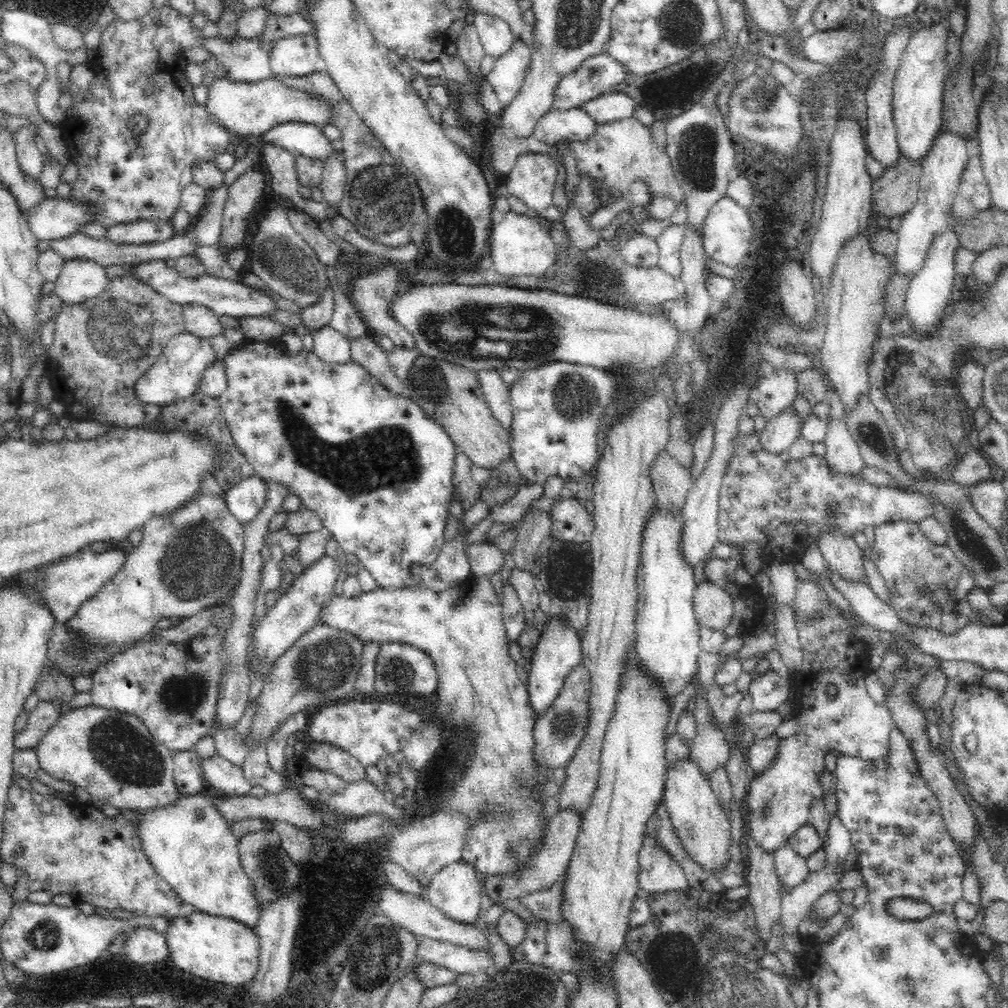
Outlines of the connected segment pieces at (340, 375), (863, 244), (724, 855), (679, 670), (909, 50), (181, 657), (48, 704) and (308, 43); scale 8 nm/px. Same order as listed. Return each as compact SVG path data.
M245 341L233 346L222 361L227 376L227 390L219 395L218 400L235 446L252 467L254 475L264 480L275 480L285 486L288 492L300 498L302 506L316 513L324 530L333 535L340 548L345 553L352 553L358 557L359 562L362 562L376 580L378 587L388 590L420 588L422 586L420 579L414 577L411 570L417 565L430 566L438 558L445 543L444 520L448 518L450 500L454 498L452 475L454 475L454 456L457 448L444 428L436 423L436 420L428 418L428 415L424 414L424 408L414 403L408 394L403 396L390 394L388 388L380 384L375 376L353 360L340 364L328 363L320 360L313 352L302 350L294 354L284 351L282 347L276 348L266 341Z
M870 222L869 225L865 227L865 231L860 234L860 236L852 237L851 241L846 241L843 244L843 249L839 250L839 257L835 258L835 270L834 273L831 274L831 285L828 286L828 290L825 290L825 298L827 298L827 326L822 348L820 350L820 357L822 357L822 371L824 372L824 376L826 377L826 380L828 381L830 386L836 389L836 393L838 393L842 401L842 405L844 408L844 416L842 417L843 421L846 416L850 416L850 414L852 414L852 409L856 408L858 400L860 400L862 396L866 396L869 394L868 369L866 369L868 363L866 362L868 362L868 360L870 360L870 356L872 356L872 344L874 343L875 337L877 336L876 326L880 324L880 318L884 316L884 299L886 298L886 296L884 296L885 285L891 279L891 273L893 272L892 259L887 257L886 255L882 255L874 251L874 249L872 249L872 245L870 245L870 236L878 231L878 229L876 230L876 227L874 227L876 226L876 223L878 222Z
M689 757L667 766L663 800L682 848L696 865L716 875L730 859L730 822L711 789L709 779L705 778L701 768Z
M656 506L649 518L645 520L645 530L641 532L640 564L636 574L636 588L638 589L637 613L635 620L635 654L639 662L652 672L652 676L663 682L663 690L667 691L667 698L674 704L676 696L686 686L693 682L692 676L698 669L698 656L701 654L698 644L699 627L693 609L693 596L697 587L693 567L683 557L684 528L682 511L674 507Z
M929 23L928 26L913 31L894 76L892 116L897 130L899 152L908 161L924 160L942 128L943 87L948 74L947 38L948 28L941 23Z
M156 629L149 634L151 639L141 639L125 651L114 653L106 664L100 664L100 668L90 675L92 704L134 714L142 719L144 726L147 726L158 742L164 743L173 752L193 750L196 742L210 733L216 714L220 690L218 684L223 678L223 663L220 661L222 632L211 637L194 635L179 643L170 643L156 637Z
M41 700L37 707L28 714L26 728L22 732L15 733L13 740L15 748L35 748L48 732L51 726L58 722L62 702L59 700Z
M314 33L294 35L278 40L269 54L269 65L274 75L306 76L326 68L320 57Z

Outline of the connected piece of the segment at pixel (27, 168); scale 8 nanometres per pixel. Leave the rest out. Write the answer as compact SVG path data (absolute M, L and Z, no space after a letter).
M27 127L19 128L14 132L15 151L17 154L22 175L28 176L28 179L34 179L39 182L39 176L42 172L43 157L36 147L34 135Z

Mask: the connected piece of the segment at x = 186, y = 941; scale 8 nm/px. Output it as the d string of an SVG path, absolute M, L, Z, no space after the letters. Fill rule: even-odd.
M195 911L190 916L170 920L166 943L172 964L194 976L230 987L247 986L259 969L259 937L255 929L236 919L203 914Z

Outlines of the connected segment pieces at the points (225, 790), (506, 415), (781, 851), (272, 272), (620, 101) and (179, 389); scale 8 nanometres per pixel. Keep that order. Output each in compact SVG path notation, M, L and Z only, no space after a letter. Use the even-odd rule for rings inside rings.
M216 752L209 759L200 760L202 776L218 794L226 796L246 796L251 784L245 779L240 766L232 764Z
M476 370L475 375L493 416L509 432L513 420L511 399L509 387L502 381L500 371Z
M790 843L780 846L773 854L775 868L783 895L807 880L811 871L807 868L807 859L802 859Z
M287 208L271 209L259 224L258 234L252 238L247 251L250 273L259 276L272 292L292 300L301 308L306 308L321 299L330 280L325 266L320 262L314 249L293 229Z
M616 88L586 101L581 109L587 112L597 124L602 124L612 120L630 118L635 113L636 102L624 92L618 92Z
M186 330L177 334L168 341L156 362L138 378L135 385L137 400L144 405L163 407L192 397L199 391L204 370L216 360L210 339L196 336Z

